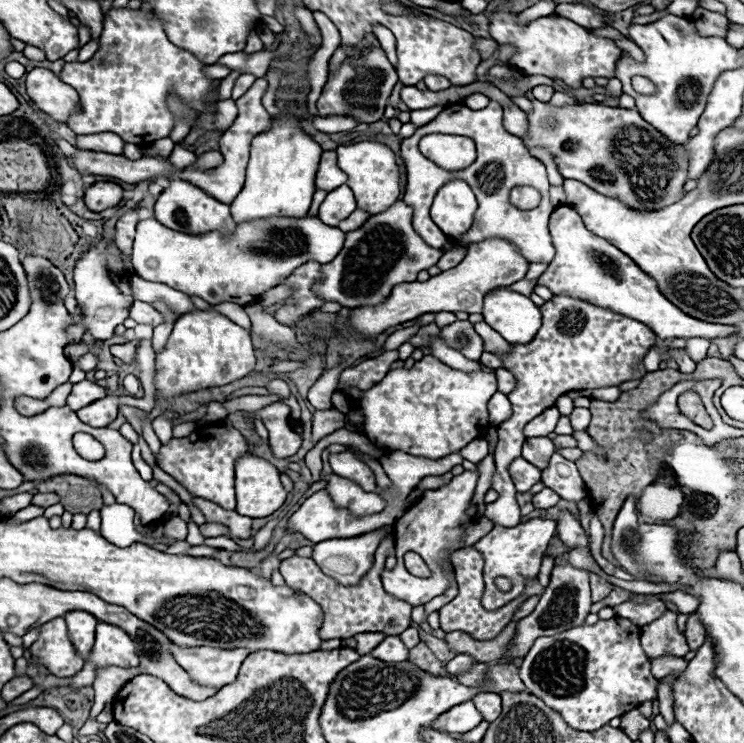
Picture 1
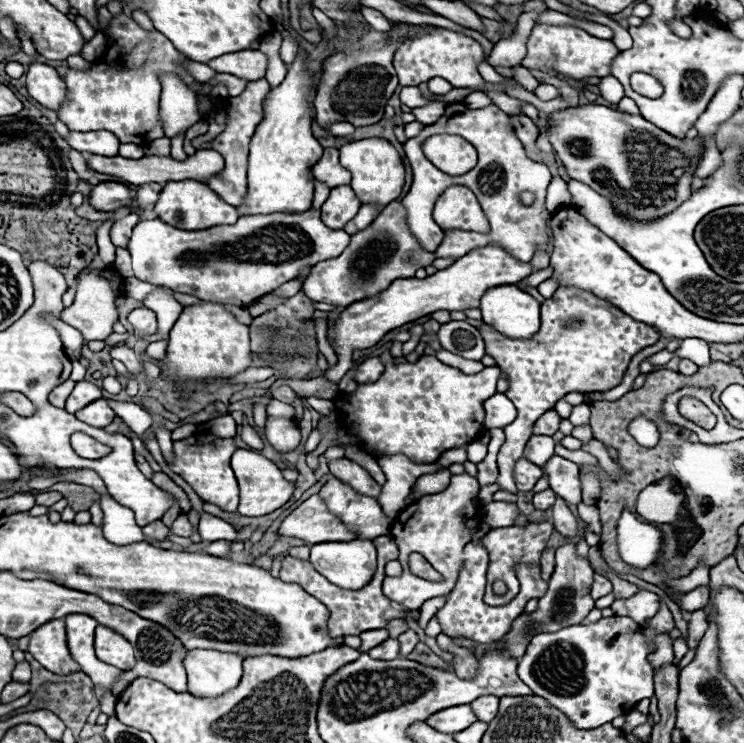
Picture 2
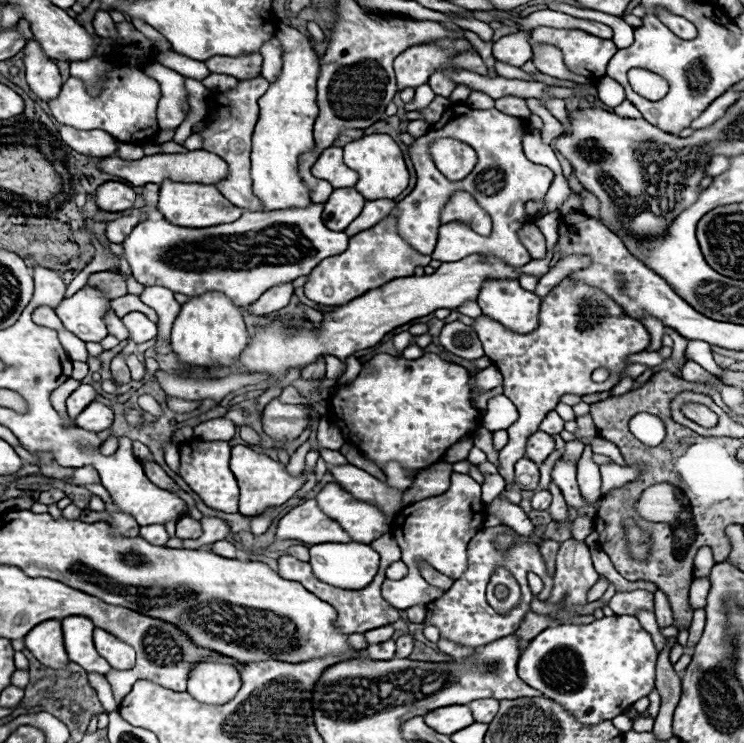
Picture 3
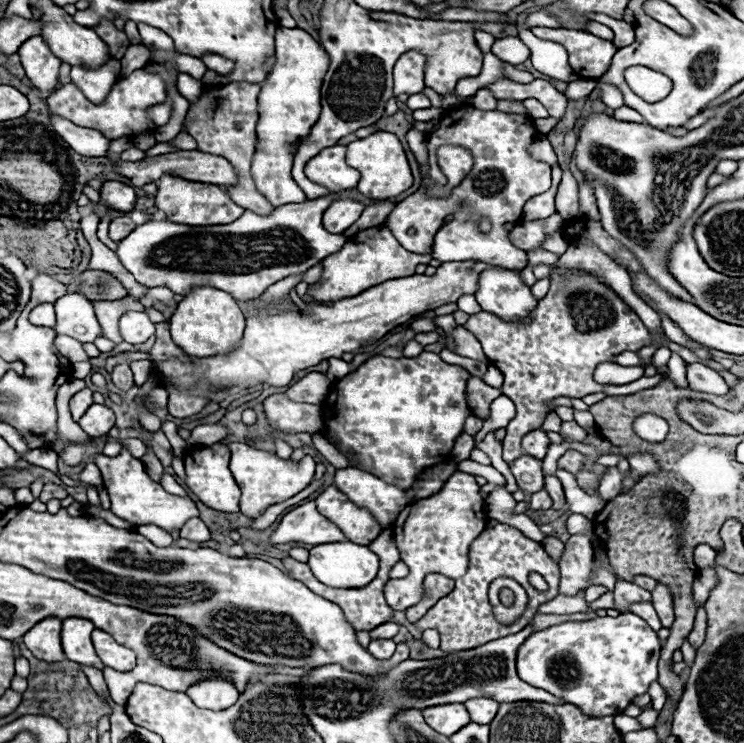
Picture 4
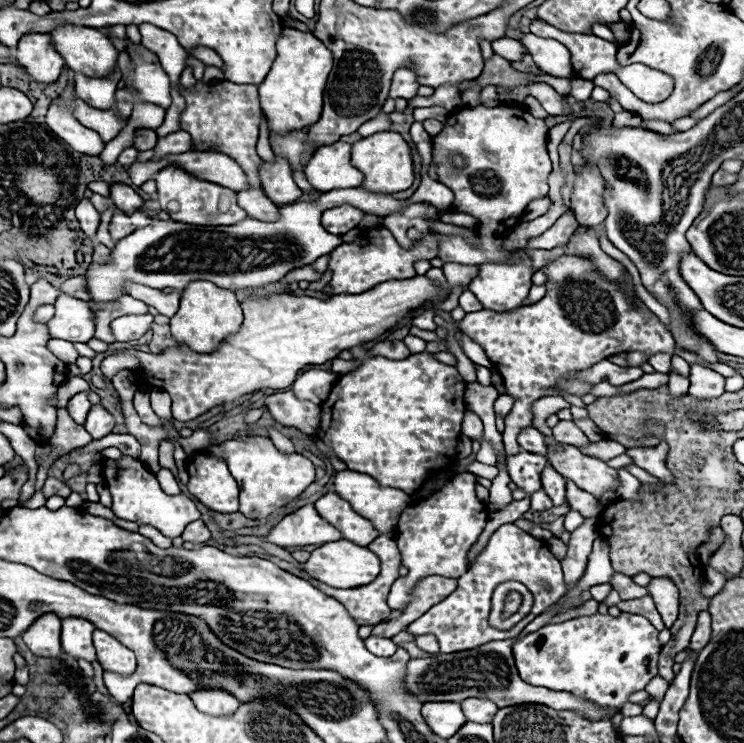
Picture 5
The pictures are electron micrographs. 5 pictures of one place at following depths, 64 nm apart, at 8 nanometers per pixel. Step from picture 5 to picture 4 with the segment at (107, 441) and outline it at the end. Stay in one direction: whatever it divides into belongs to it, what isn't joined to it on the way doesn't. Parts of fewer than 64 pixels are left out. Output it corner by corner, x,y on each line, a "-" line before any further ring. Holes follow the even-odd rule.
125,438
118,440
119,442
122,442
122,446
126,444
126,446
130,448
130,452
132,452
132,456
136,456
136,458
142,458
142,456
146,454
146,446
141,440
137,438

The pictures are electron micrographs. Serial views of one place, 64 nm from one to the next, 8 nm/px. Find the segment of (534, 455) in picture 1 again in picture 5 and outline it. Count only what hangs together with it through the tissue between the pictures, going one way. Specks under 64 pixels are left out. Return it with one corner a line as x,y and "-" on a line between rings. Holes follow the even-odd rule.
526,428
520,432
518,436
518,442
522,446
522,450
526,452
532,452
532,454
546,454
546,436
536,430
536,428

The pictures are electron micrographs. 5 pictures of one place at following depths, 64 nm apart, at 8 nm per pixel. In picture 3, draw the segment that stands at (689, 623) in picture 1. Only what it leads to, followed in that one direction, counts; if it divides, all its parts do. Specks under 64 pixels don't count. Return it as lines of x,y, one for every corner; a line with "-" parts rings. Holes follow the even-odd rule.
700,608
700,610
694,612
694,618
692,618
692,624
690,624
690,638
688,638
690,648
694,648
696,642
700,640
704,624
706,624
706,612
704,612
704,608

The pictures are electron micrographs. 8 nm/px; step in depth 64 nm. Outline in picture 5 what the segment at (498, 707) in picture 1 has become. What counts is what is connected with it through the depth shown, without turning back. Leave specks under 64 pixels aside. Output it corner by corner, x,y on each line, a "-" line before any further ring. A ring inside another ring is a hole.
468,698
462,704
462,710
466,714
468,720
472,722
480,722
480,724
490,724
498,706
490,700
484,700
484,698

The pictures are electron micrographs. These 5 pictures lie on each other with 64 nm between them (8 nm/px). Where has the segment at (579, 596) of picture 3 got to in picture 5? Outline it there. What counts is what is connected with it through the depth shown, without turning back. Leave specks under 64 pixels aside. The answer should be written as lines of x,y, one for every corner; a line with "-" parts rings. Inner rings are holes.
586,518
580,528
572,532
572,538
568,542
566,558
562,560
564,580
566,586
576,584
588,566
588,556
592,552
592,542
600,536
598,532
598,518

